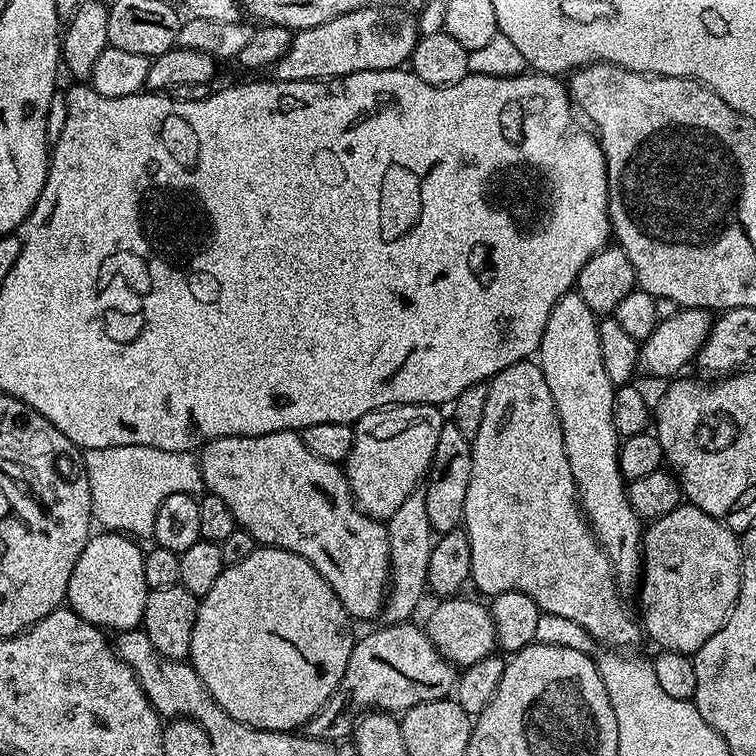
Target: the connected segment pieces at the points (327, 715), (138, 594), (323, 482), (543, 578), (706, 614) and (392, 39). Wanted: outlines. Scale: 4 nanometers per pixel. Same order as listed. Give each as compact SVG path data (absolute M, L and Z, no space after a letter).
M385 623L382 628L366 633L353 643L346 674L342 674L342 682L338 682L322 710L308 720L307 735L314 740L340 742L351 737L356 721L367 713L379 710L402 714L410 706L453 695L457 669L442 658L440 651L430 642L427 631L414 623Z
M111 530L99 534L89 536L82 554L78 554L78 562L74 562L67 607L101 630L113 628L113 633L119 634L139 629L144 623L146 598L150 591L146 582L145 549L139 548L136 545L139 543L127 534Z
M299 431L271 432L261 436L223 436L217 440L207 441L199 449L198 459L205 489L211 495L222 498L222 502L226 502L226 506L230 506L230 514L234 514L236 526L251 534L256 539L257 545L265 548L281 548L306 558L306 562L310 562L310 566L314 566L314 570L318 570L318 574L322 574L322 578L326 578L326 582L330 582L334 594L338 594L338 602L342 602L342 606L353 621L359 622L359 620L372 620L374 618L376 620L381 615L381 608L385 604L386 589L389 587L389 573L391 572L390 542L387 538L387 530L381 521L374 519L373 516L367 516L357 508L348 485L348 477L341 465L326 462L326 458L318 458L318 454L310 454L310 450L306 450L306 446L302 442Z
M531 359L522 361L521 364L510 366L493 376L488 384L486 394L486 411L482 413L482 426L478 426L476 439L472 441L472 469L470 470L470 486L466 490L466 506L462 529L469 538L470 566L472 567L470 584L481 592L484 598L491 598L503 592L521 592L540 607L541 612L558 614L558 618L570 618L570 622L578 622L578 626L586 629L596 639L597 645L613 650L632 650L636 643L642 640L642 628L639 623L632 621L630 613L624 609L620 601L622 595L616 577L612 571L612 563L604 553L600 543L596 541L591 527L586 523L583 512L580 511L580 501L576 494L574 474L570 474L570 462L566 458L566 446L562 438L562 426L558 418L558 410L554 406L554 394L550 394L550 386L546 386L546 378L542 374L539 363Z
M681 502L674 510L670 510L670 514L659 516L657 520L651 521L642 532L642 579L638 584L640 612L644 615L642 628L646 633L647 639L649 636L657 644L655 646L657 649L666 652L695 654L710 638L714 638L714 634L718 634L720 627L728 620L728 615L731 614L740 593L740 557L740 540L737 533L733 529L726 527L722 522L710 518L710 514L706 514L700 508L695 508L693 504Z
M381 3L354 10L354 14L342 14L342 18L295 33L290 50L274 65L274 76L286 82L338 80L359 72L399 68L411 61L412 51L420 37L417 17L409 9Z

